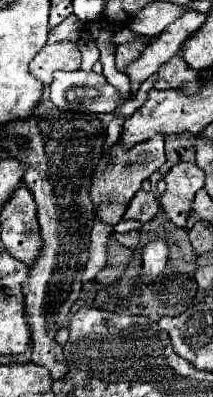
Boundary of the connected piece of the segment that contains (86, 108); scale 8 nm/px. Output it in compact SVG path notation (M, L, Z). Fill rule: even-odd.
M54 72L50 100L60 110L74 112L114 112L118 90L96 72Z

